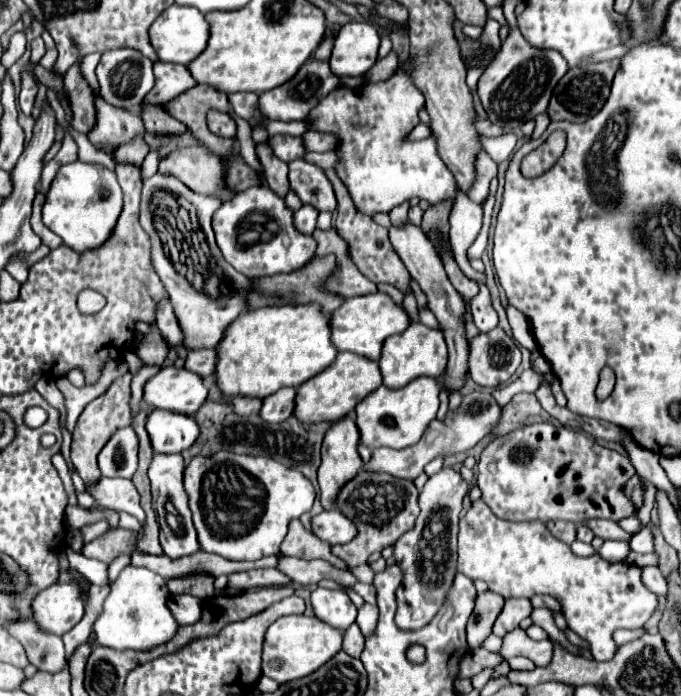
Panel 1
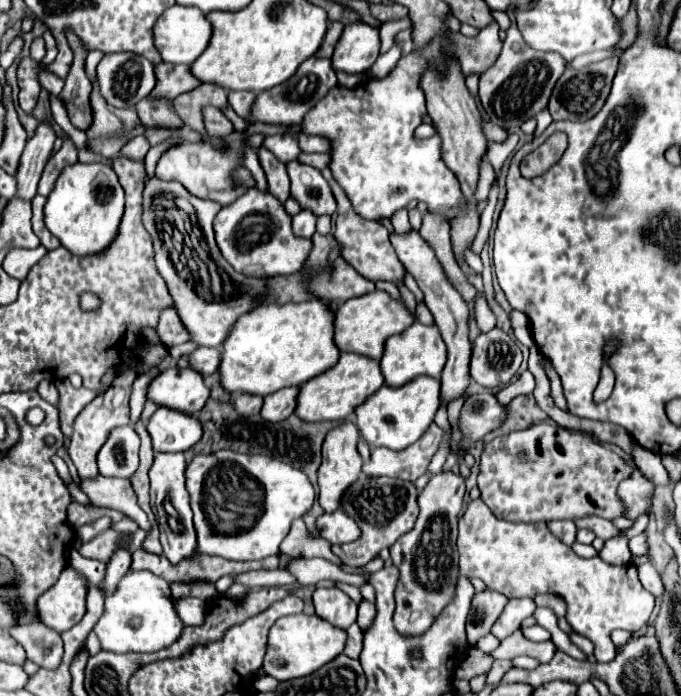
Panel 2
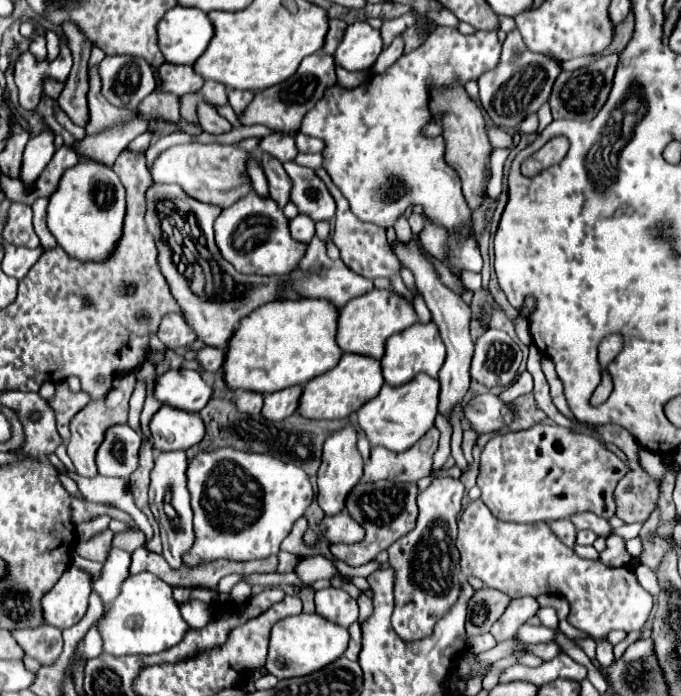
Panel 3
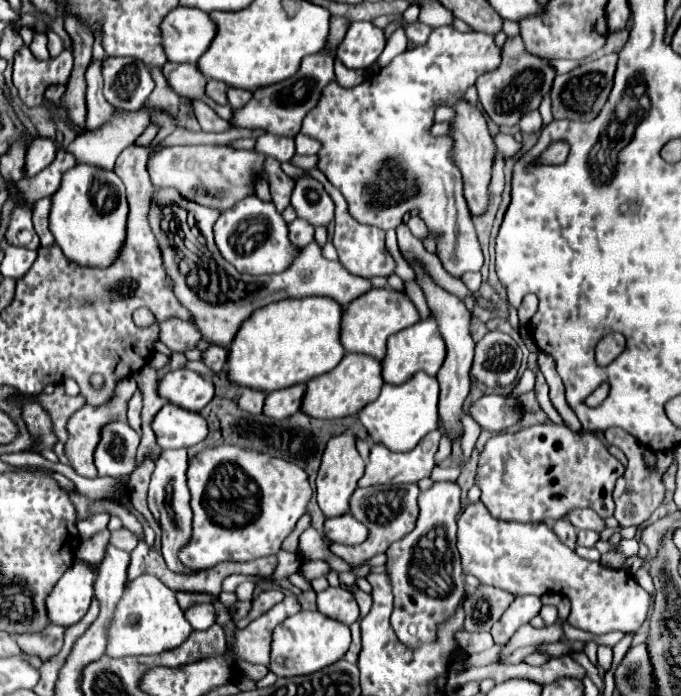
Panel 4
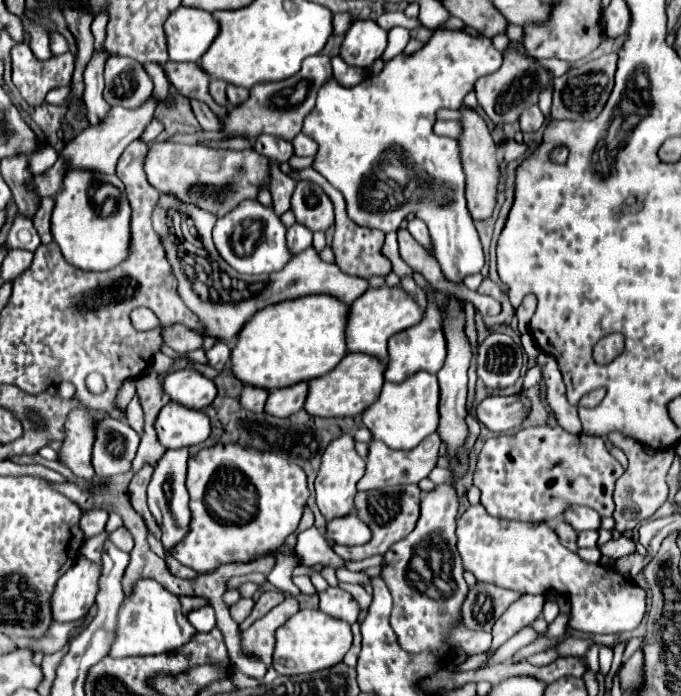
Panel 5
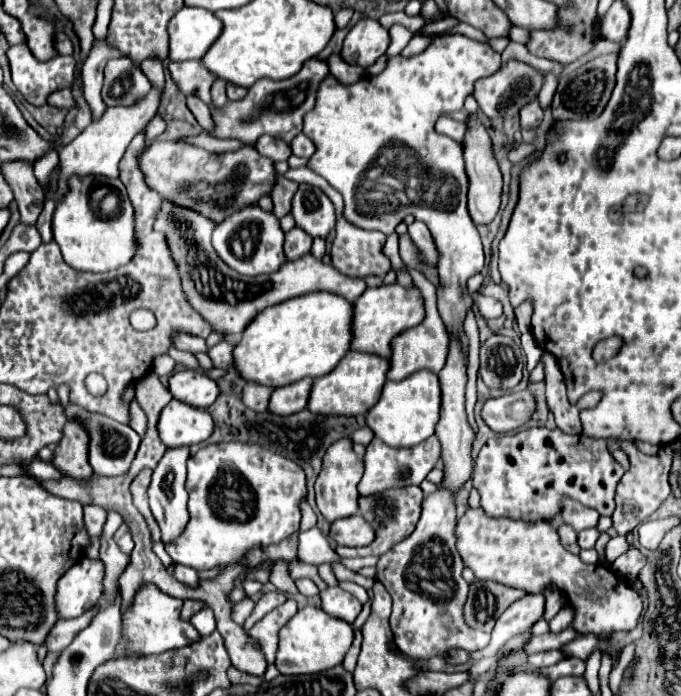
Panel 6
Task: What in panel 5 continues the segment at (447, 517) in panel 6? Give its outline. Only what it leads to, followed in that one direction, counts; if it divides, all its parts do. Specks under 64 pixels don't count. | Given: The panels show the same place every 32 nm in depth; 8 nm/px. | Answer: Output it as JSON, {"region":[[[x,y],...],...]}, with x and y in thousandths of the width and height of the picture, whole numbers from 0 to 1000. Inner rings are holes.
{"region":[[[643,695],[634,707],[620,710],[620,721],[617,721],[617,747],[611,753],[611,759],[587,779],[581,779],[567,796],[564,796],[564,807],[561,807],[561,822],[558,830],[567,836],[576,859],[579,859],[579,874],[576,874],[576,885],[573,885],[573,899],[584,914],[584,925],[605,940],[617,940],[617,937],[640,937],[652,928],[658,931],[678,931],[684,940],[705,940],[711,934],[717,934],[722,914],[717,908],[699,908],[699,905],[687,905],[678,894],[678,868],[684,862],[687,853],[687,839],[678,830],[678,805],[675,796],[670,790],[670,739],[673,739],[673,713],[667,698],[661,695]]]}

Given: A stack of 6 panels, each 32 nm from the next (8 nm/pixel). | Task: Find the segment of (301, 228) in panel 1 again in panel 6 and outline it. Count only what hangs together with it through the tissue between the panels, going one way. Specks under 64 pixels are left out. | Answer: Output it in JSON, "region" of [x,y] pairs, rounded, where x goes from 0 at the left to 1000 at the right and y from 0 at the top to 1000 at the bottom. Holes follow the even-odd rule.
{"region":[[[429,328],[420,336],[420,348],[417,348],[417,368],[423,376],[443,371],[446,365],[452,365],[458,353],[458,345],[452,345],[452,339],[446,339],[446,333],[441,333],[441,328]]]}

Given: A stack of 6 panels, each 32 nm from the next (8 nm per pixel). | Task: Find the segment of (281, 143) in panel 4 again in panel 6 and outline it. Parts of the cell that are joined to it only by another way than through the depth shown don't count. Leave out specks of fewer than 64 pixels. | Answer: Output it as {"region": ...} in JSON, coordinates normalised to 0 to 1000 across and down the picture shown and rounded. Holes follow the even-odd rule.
{"region":[[[382,195],[382,201],[376,201],[373,210],[376,210],[376,216],[379,216],[385,224],[396,227],[399,233],[420,230],[420,227],[429,221],[429,216],[426,216],[423,207],[417,207],[414,201],[405,201],[405,198],[399,198],[399,195]]]}

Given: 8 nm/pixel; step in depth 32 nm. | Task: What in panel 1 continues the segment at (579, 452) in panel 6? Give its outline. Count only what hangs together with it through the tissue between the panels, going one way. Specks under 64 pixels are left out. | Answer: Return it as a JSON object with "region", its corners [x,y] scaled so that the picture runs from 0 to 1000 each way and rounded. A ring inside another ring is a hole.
{"region":[[[808,606],[775,609],[764,618],[755,618],[737,629],[725,629],[708,649],[702,664],[702,701],[708,704],[708,718],[717,730],[737,747],[749,750],[778,750],[778,747],[837,747],[852,753],[866,744],[913,747],[931,739],[928,724],[913,710],[913,698],[925,690],[934,675],[925,667],[922,655],[907,652],[905,647],[875,638],[863,624],[814,612]]]}

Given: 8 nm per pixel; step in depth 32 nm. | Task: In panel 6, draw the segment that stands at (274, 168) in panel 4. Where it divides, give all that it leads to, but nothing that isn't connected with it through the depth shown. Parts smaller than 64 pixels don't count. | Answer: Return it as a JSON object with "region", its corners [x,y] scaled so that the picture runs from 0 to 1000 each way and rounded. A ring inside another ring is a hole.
{"region":[[[408,250],[405,259],[405,270],[399,273],[399,290],[402,290],[402,310],[405,313],[417,313],[420,307],[426,307],[429,299],[429,284],[438,273],[438,264],[429,259],[420,259],[417,253]]]}

